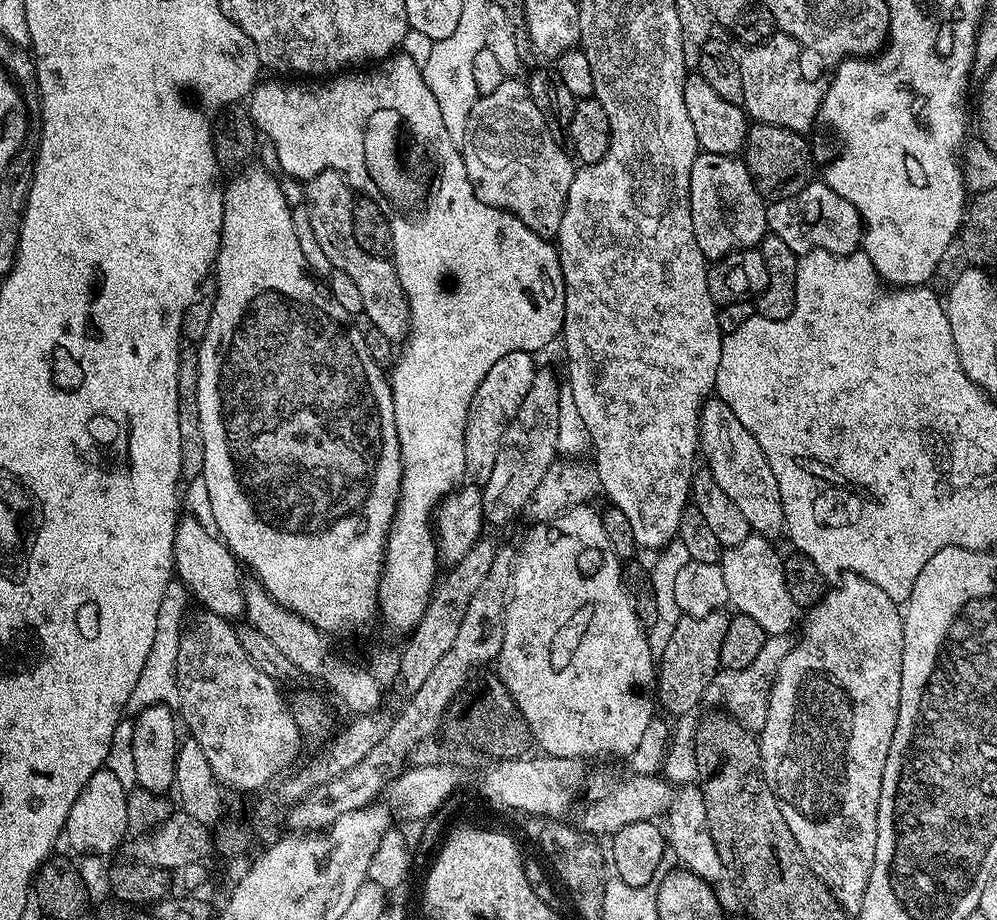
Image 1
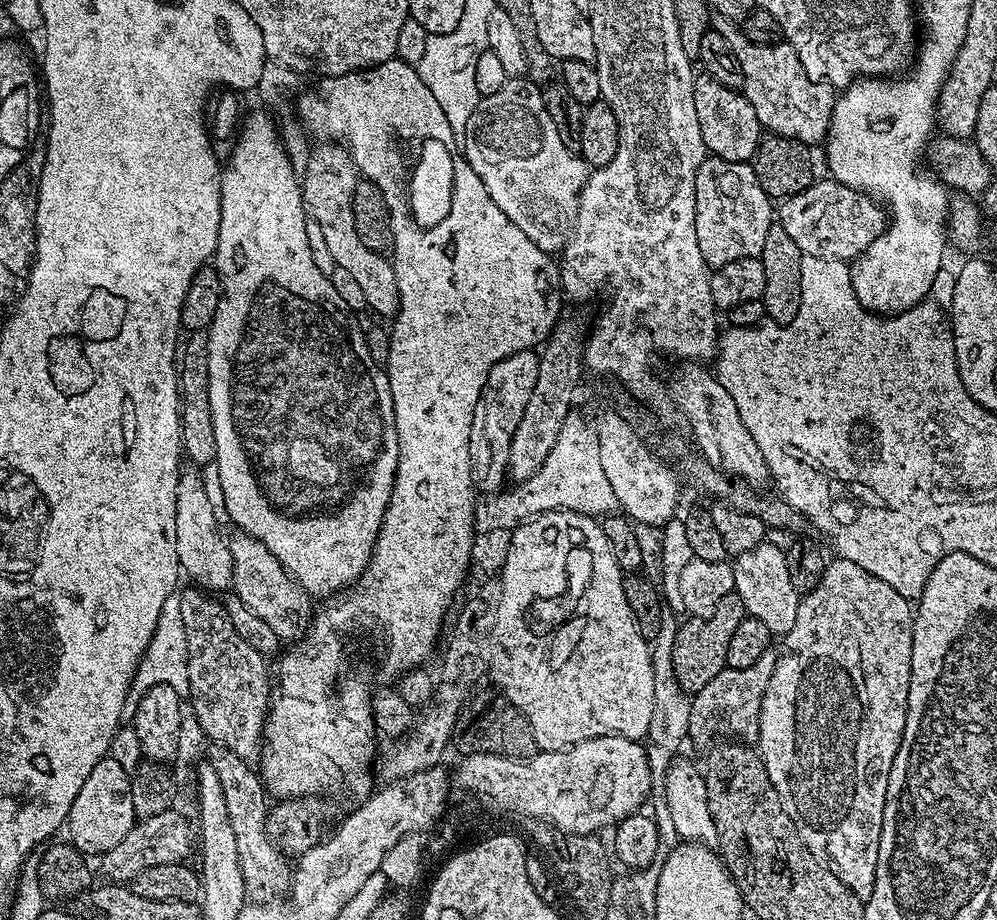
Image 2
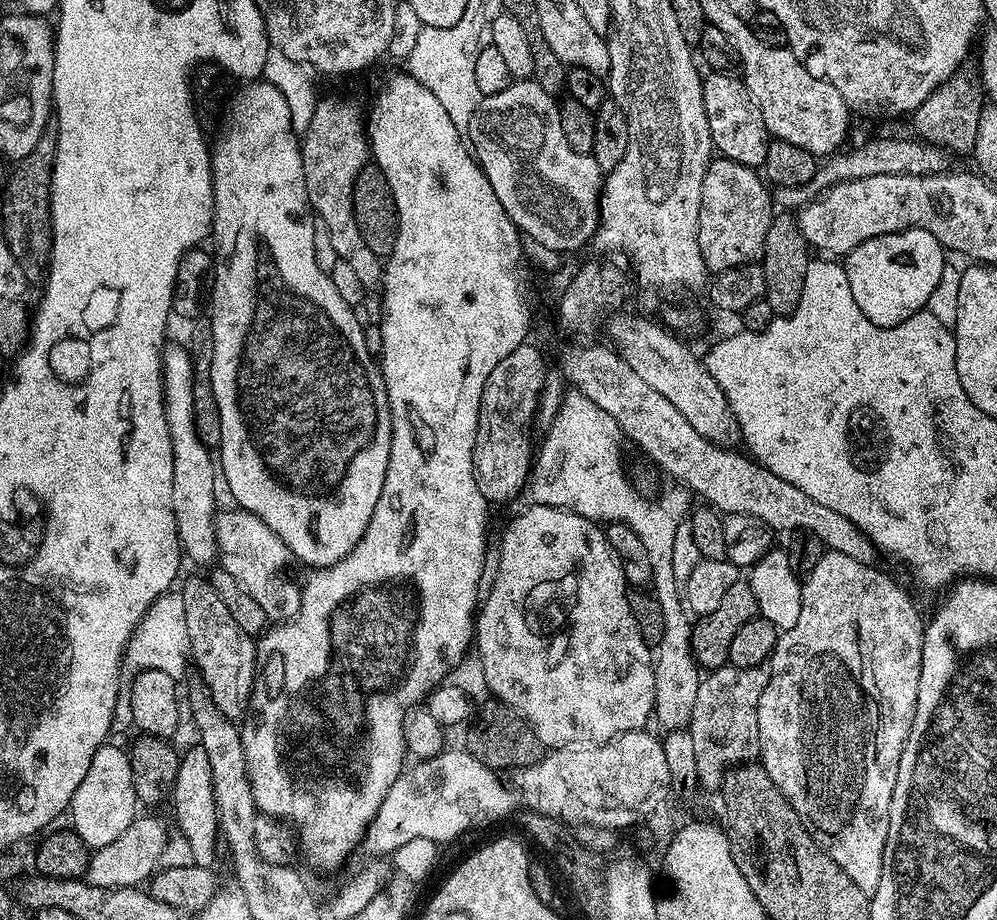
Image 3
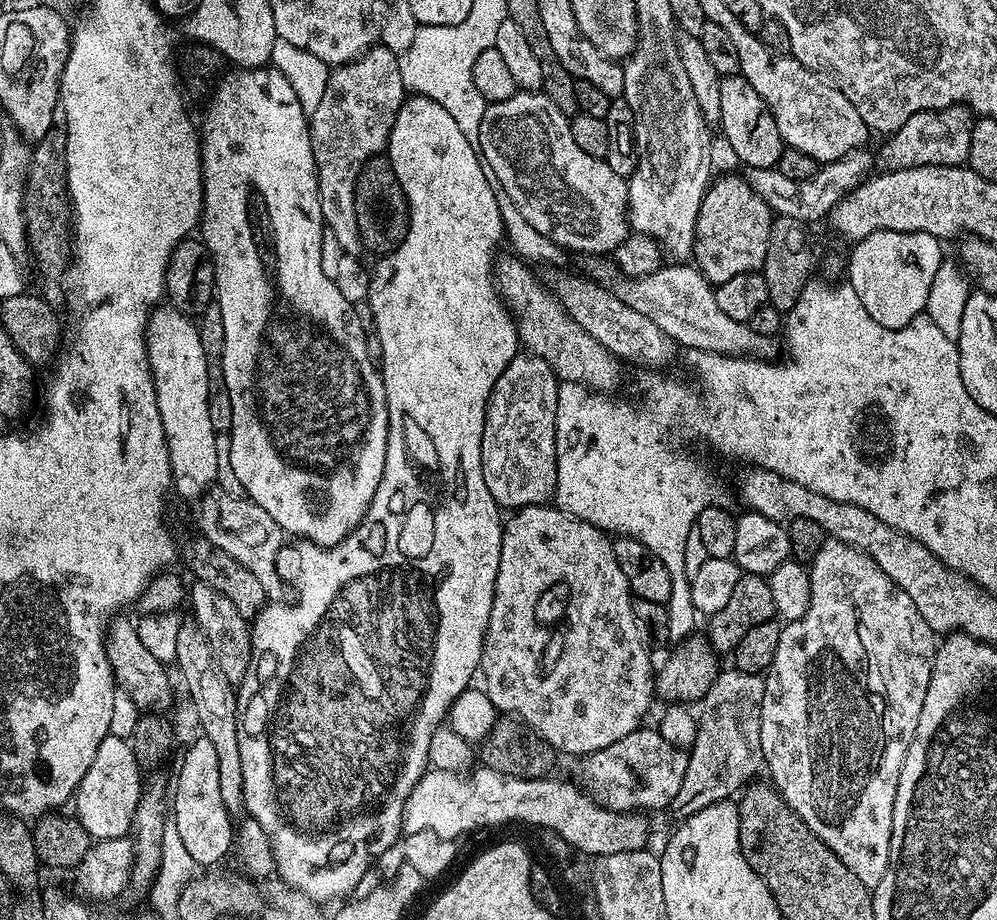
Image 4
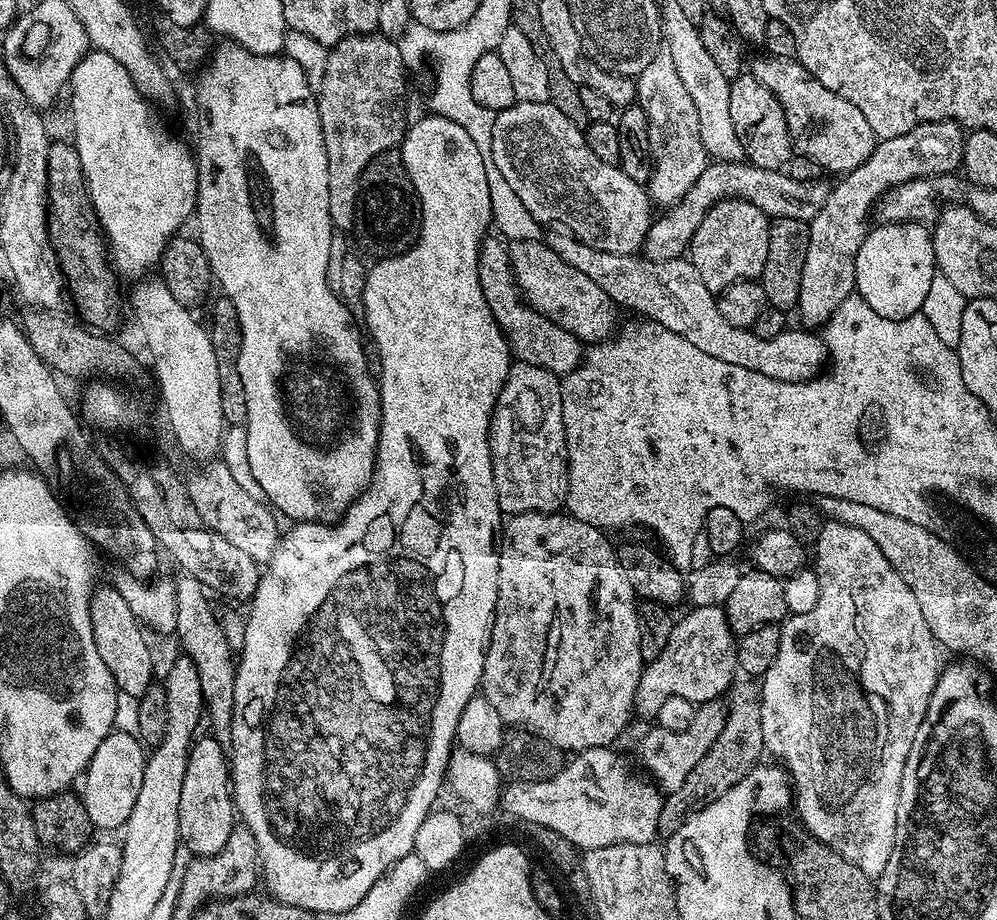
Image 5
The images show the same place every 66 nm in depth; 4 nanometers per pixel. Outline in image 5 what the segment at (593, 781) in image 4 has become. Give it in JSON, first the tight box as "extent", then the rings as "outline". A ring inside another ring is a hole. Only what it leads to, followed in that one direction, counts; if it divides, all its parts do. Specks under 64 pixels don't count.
{"extent":[640,700,727,793],"outline":[[[708,700],[697,707],[694,718],[686,730],[666,730],[659,726],[652,726],[652,729],[640,740],[640,760],[649,777],[665,793],[676,792],[682,782],[686,782],[686,774],[706,758],[706,750],[714,746],[718,734],[722,734],[722,726],[726,726],[727,707],[720,700]]]}

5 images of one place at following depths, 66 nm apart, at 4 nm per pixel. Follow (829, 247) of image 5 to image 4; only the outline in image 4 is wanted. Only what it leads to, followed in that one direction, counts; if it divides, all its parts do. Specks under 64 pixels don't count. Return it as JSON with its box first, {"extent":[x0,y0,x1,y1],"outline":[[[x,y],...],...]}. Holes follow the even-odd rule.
{"extent":[878,105,975,170],"outline":[[[964,105],[946,107],[937,112],[919,112],[914,118],[908,118],[898,131],[891,133],[889,140],[892,141],[880,154],[878,152],[879,159],[884,159],[883,167],[888,170],[917,168],[923,164],[961,167],[968,161],[975,121],[972,110]]]}

